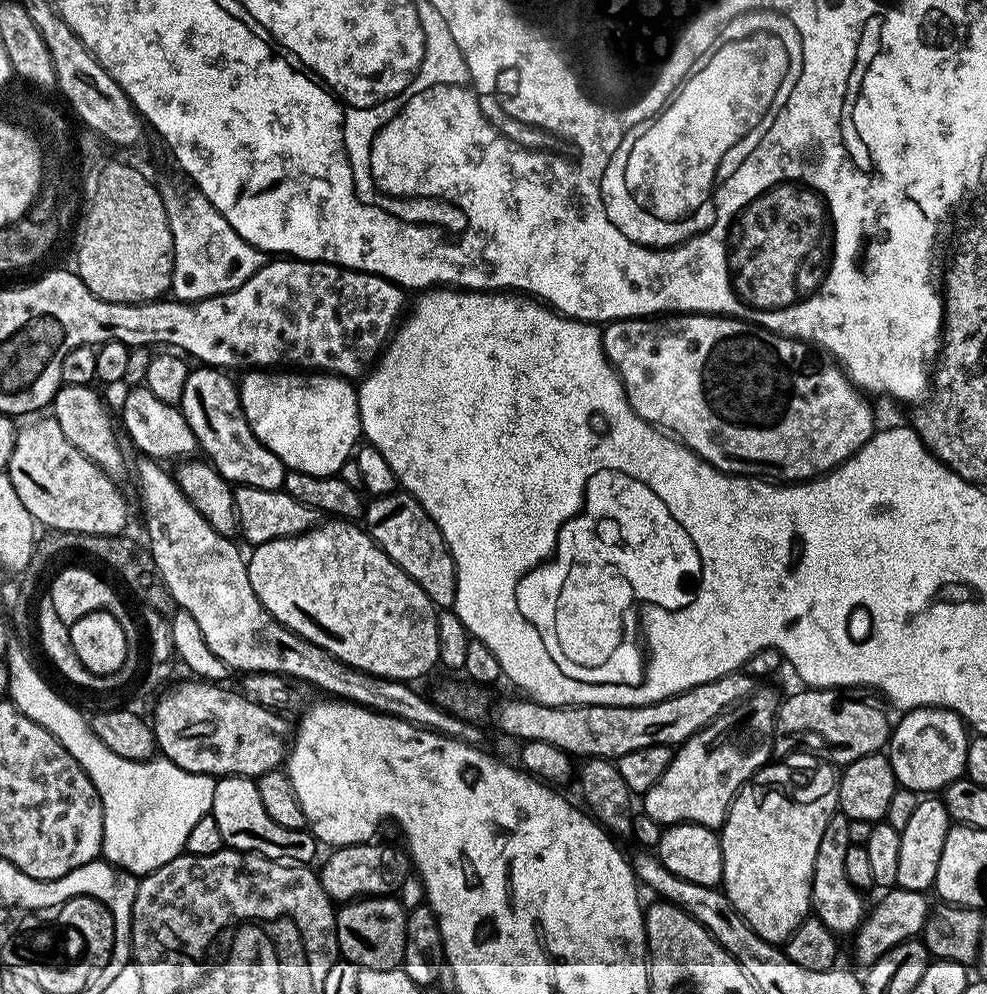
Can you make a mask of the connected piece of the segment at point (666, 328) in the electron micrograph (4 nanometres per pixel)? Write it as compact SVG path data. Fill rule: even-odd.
M657 314L653 317L650 316L637 316L631 320L613 320L605 323L602 328L602 335L604 338L604 353L606 358L612 363L613 368L620 376L620 381L624 387L626 398L630 402L630 406L634 410L634 414L638 414L638 418L642 418L648 424L659 426L665 433L671 434L680 443L685 444L694 454L698 454L708 464L712 464L719 472L727 472L738 476L755 476L757 478L771 478L776 482L803 482L805 480L814 480L824 476L827 472L832 472L840 465L850 459L858 450L862 450L862 446L866 446L868 439L872 437L873 432L877 431L878 423L876 424L876 416L872 413L872 408L868 405L869 397L861 392L855 384L848 378L848 373L843 368L837 366L835 363L827 362L823 364L818 357L817 353L805 341L794 340L790 336L779 336L777 332L771 332L765 328L760 328L757 324L752 324L748 320L738 320L734 316L710 316L707 314Z

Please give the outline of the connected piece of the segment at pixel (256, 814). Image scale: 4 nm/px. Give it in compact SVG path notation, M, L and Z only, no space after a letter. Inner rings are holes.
M247 776L219 777L214 786L210 815L217 822L219 833L229 849L301 866L311 865L311 860L316 856L318 841L311 831L286 830L286 826L278 826L278 822L271 820L270 814L266 814L255 779Z

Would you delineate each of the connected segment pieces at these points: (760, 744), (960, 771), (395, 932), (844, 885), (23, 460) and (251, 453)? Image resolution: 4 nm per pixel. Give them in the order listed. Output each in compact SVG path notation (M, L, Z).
M757 690L748 699L735 704L726 710L714 722L710 722L698 734L691 736L685 744L673 751L670 766L666 766L666 774L658 778L656 785L643 793L643 815L654 818L661 826L674 824L701 824L713 830L719 829L728 817L728 809L736 793L752 779L753 774L760 771L773 759L772 743L776 740L776 709L778 696L772 692Z
M913 708L891 729L886 755L901 788L921 794L940 794L964 776L969 729L951 708Z
M395 895L350 900L341 903L335 914L336 947L343 959L359 969L390 970L403 965L408 912Z
M837 810L826 822L826 830L822 830L822 839L818 841L818 854L814 858L814 874L812 875L812 907L811 915L820 920L837 937L851 937L859 928L866 915L866 904L861 889L855 888L846 878L846 850L850 846L849 818L846 813Z
M47 418L48 420L40 420L37 424L28 424L25 428L21 427L16 433L16 441L14 442L14 450L10 454L10 462L6 469L10 480L13 483L14 490L18 492L19 498L21 498L22 503L26 510L30 512L31 516L41 527L48 526L58 532L74 532L74 533L92 533L98 534L99 536L110 536L119 535L123 533L127 528L125 528L128 522L128 504L124 501L124 496L122 493L116 489L116 484L109 473L104 472L96 463L90 458L83 456L80 451L78 451L73 444L66 442L66 434L62 434L62 426L58 426L58 422L54 418Z
M196 366L186 378L179 409L194 434L199 451L218 475L229 484L254 486L258 490L281 490L284 487L284 463L250 430L242 410L240 390L227 371L207 366Z

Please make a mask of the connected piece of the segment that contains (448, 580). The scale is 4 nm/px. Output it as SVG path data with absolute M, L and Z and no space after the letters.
M397 490L388 496L369 499L362 524L372 541L390 558L390 562L414 578L414 582L422 586L426 598L430 598L437 609L448 610L455 605L458 578L454 558L430 514L426 514L424 507L409 492Z

